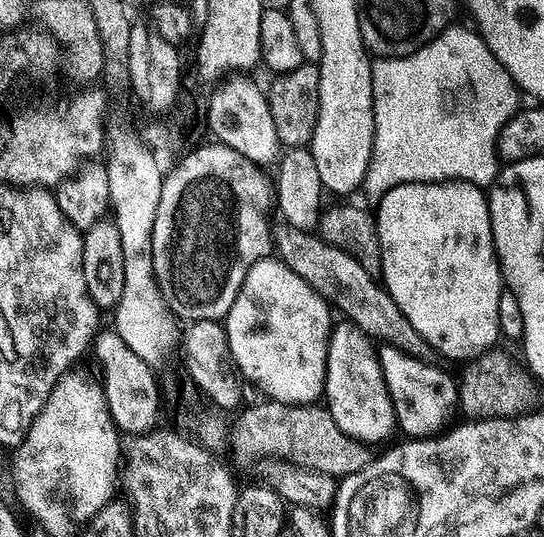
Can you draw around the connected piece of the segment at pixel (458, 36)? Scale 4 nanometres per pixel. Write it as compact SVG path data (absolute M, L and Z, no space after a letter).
M447 27L438 36L432 38L427 45L421 45L414 53L405 57L383 57L372 64L372 99L374 100L374 151L370 156L370 166L364 175L360 186L361 192L366 192L374 203L381 201L383 195L392 191L392 187L400 187L404 183L420 183L421 181L467 181L473 185L489 187L493 185L500 168L498 156L498 137L502 129L520 108L520 90L515 85L510 72L503 67L500 59L492 55L486 46L482 34L470 29L453 29Z

